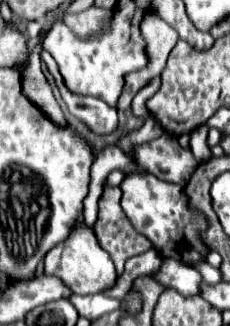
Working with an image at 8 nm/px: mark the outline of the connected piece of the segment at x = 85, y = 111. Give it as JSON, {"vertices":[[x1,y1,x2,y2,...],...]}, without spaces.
{"vertices":[[42,51,42,61,46,63,50,75,56,79,56,87,60,89,60,95,72,115,76,115,80,121,84,121,98,135,108,135,108,133,116,131,116,127,118,127,116,109,108,107,104,101,100,103,98,97,82,97,82,95,70,93,68,87,64,85,64,79,58,71,56,61,52,59,52,55,48,51]]}

